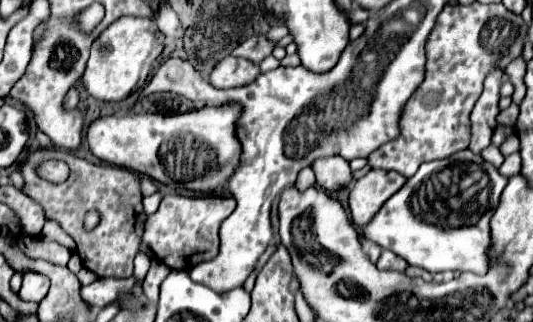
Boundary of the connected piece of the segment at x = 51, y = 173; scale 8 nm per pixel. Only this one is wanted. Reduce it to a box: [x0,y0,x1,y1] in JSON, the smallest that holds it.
[38,161,68,183]

